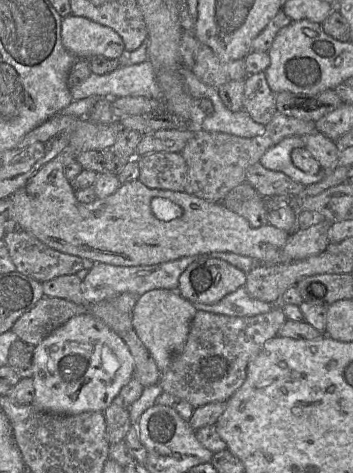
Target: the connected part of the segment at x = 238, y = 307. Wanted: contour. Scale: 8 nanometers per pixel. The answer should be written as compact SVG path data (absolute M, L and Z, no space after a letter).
M240 287L219 302L211 305L193 303L197 311L221 314L232 317L251 317L269 312L274 305L257 300L249 295L246 288Z

